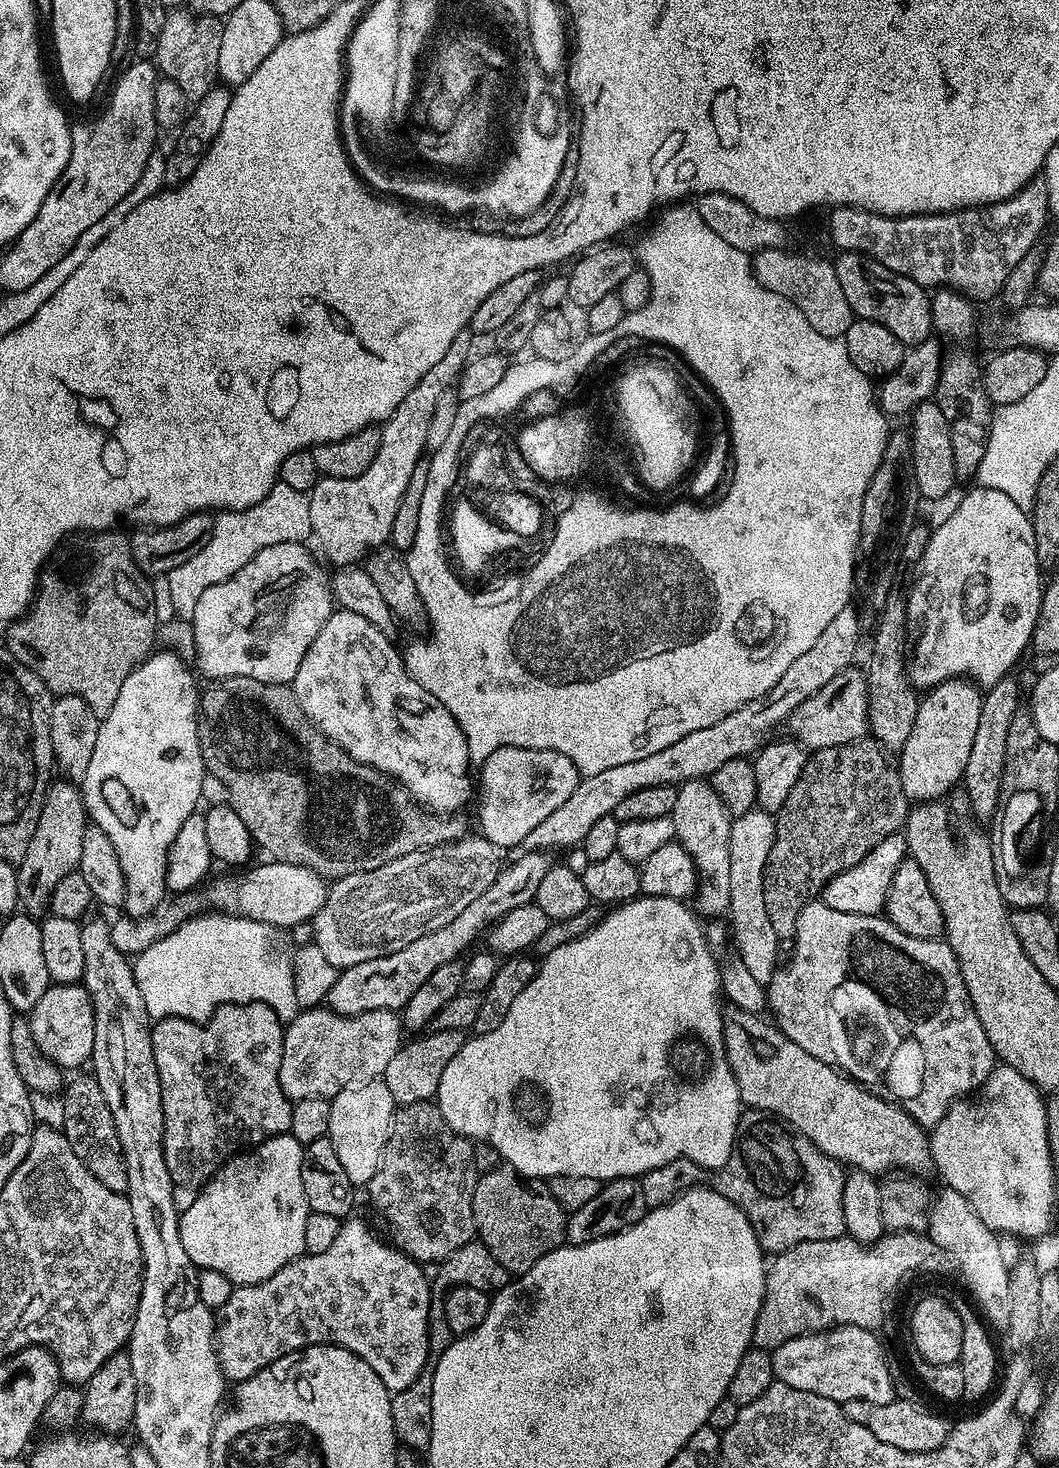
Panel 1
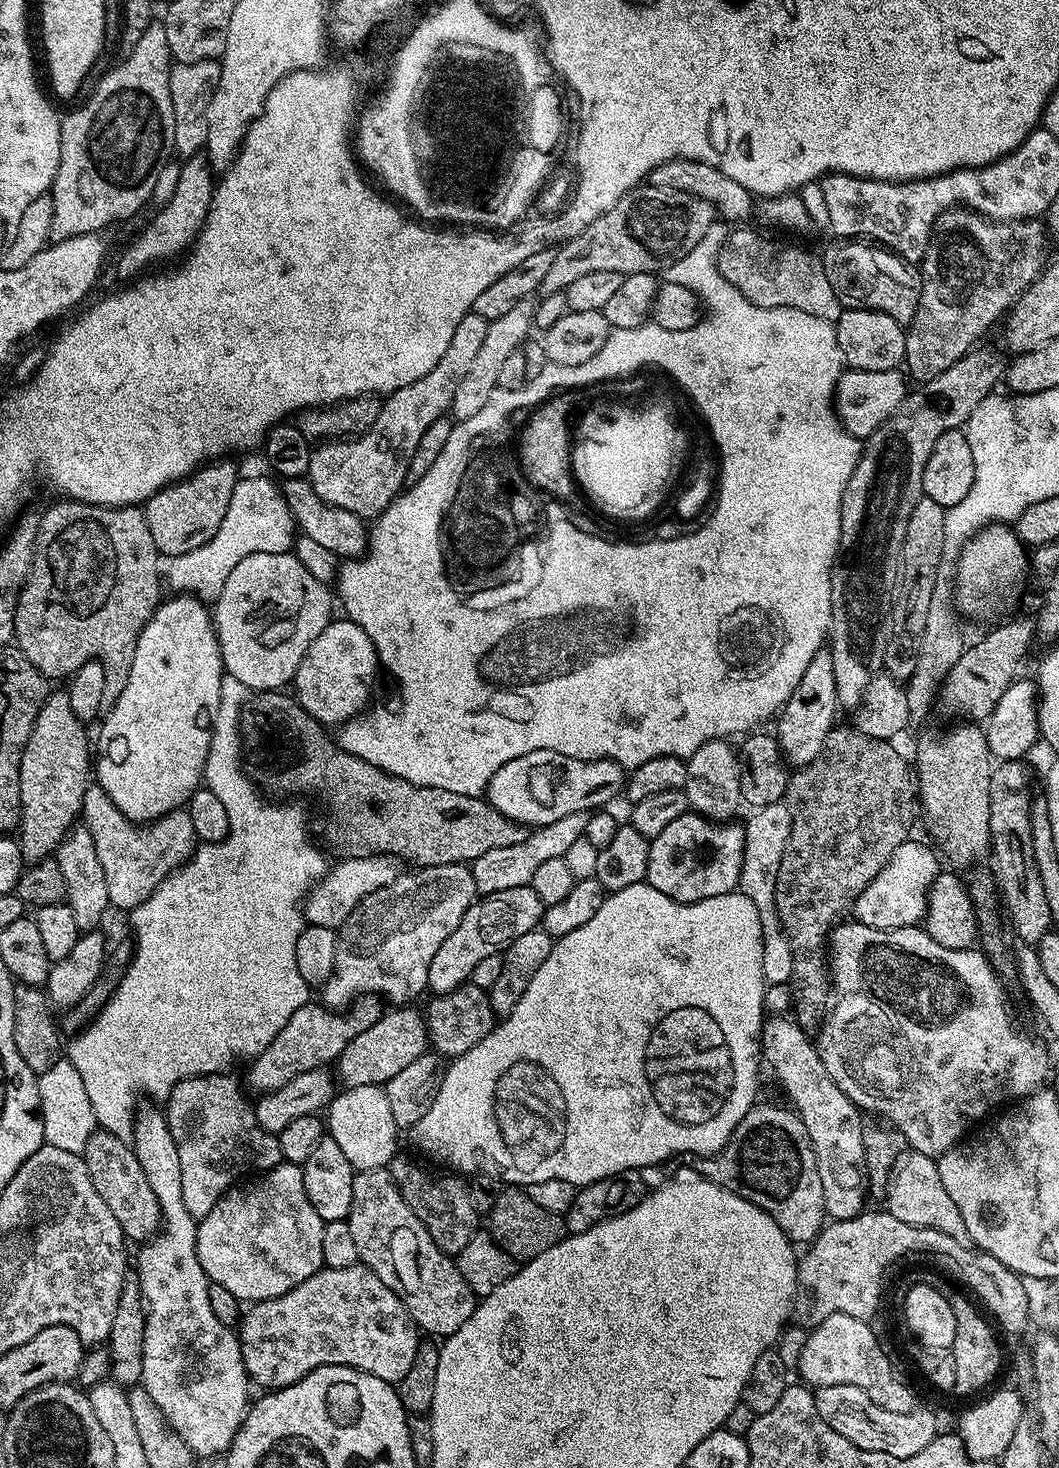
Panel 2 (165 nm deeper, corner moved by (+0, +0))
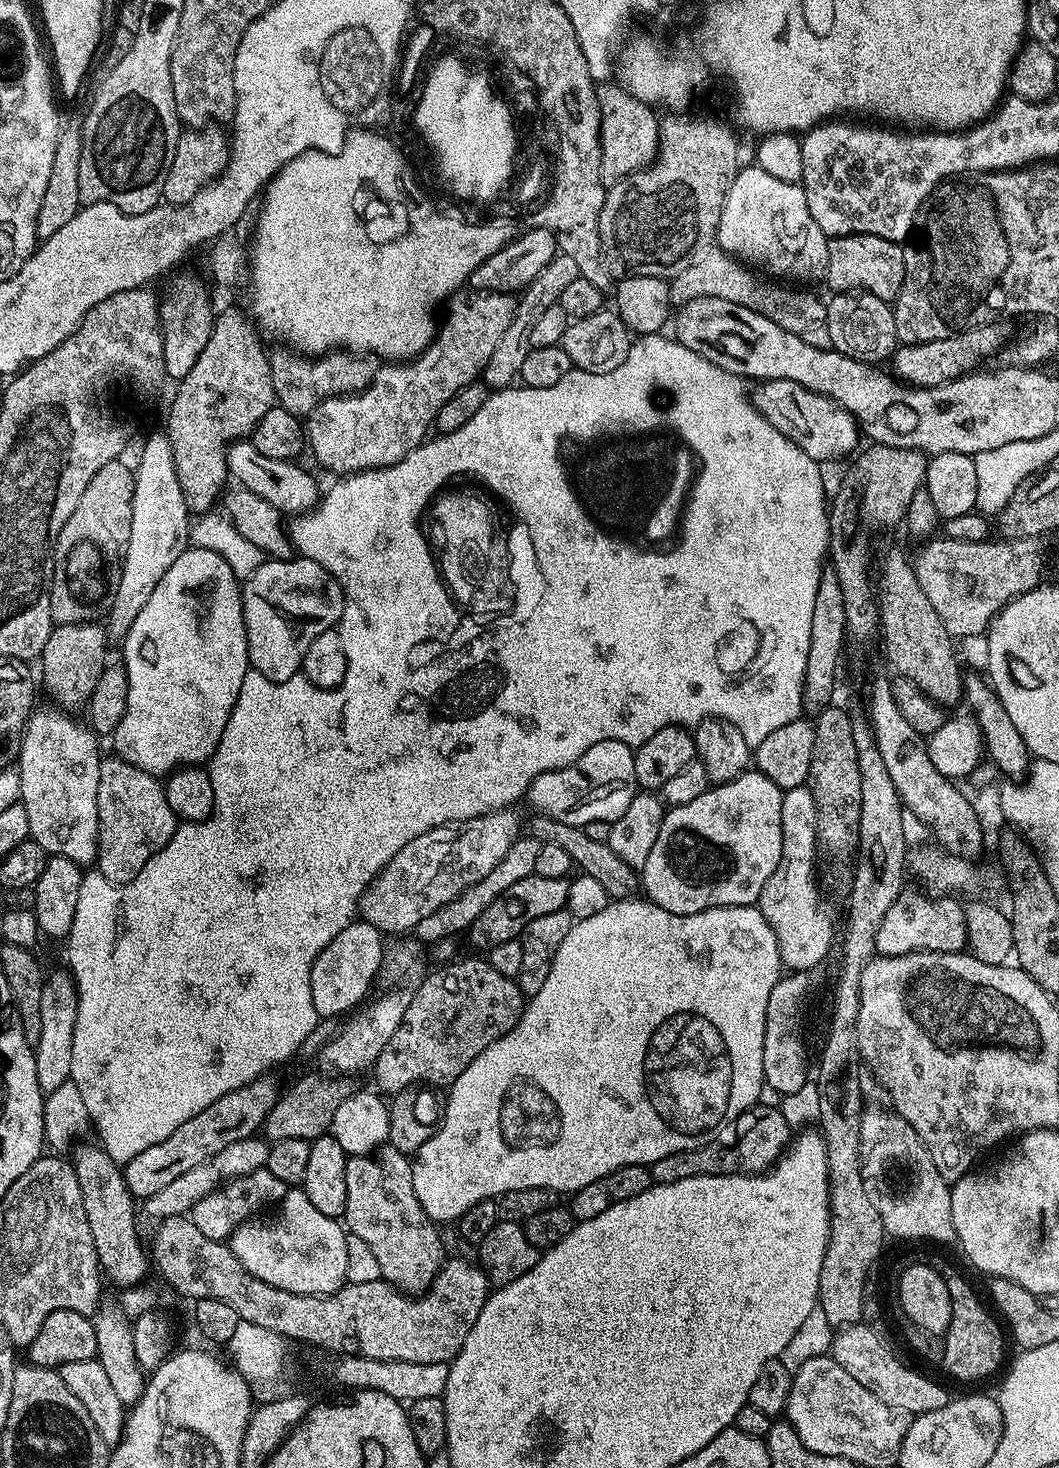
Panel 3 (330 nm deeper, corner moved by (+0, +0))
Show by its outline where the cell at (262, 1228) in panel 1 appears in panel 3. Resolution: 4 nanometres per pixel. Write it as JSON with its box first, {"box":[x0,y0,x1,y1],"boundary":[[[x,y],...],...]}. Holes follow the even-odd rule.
{"box":[230,1186,346,1296],"boundary":[[[300,1186],[289,1187],[288,1193],[275,1205],[274,1210],[235,1228],[230,1237],[230,1247],[238,1262],[242,1262],[242,1266],[246,1266],[254,1278],[262,1278],[262,1282],[270,1282],[270,1286],[278,1286],[278,1290],[290,1290],[294,1294],[307,1296],[329,1296],[346,1283],[345,1225],[335,1216],[320,1213]]]}

